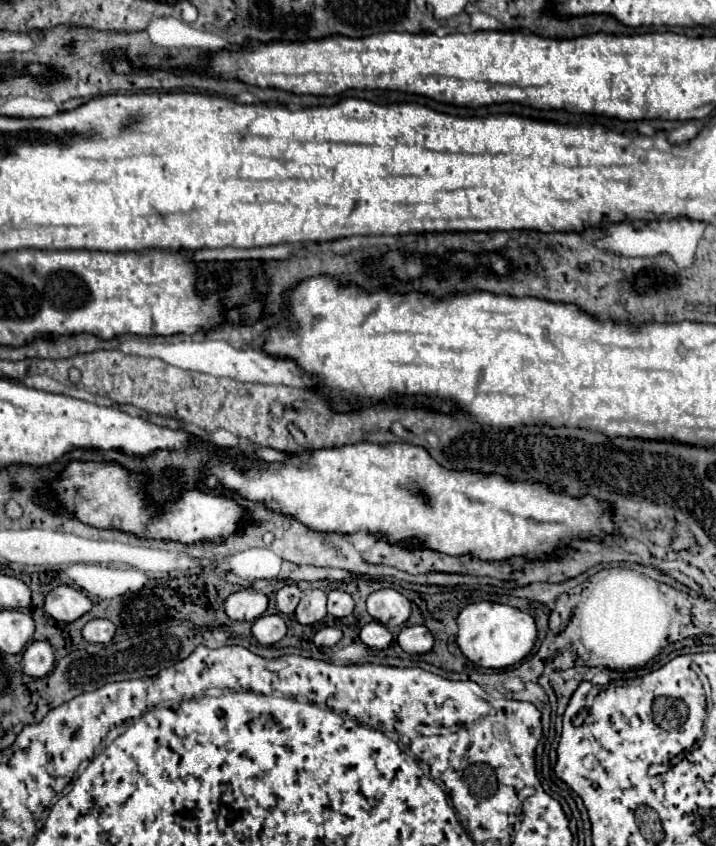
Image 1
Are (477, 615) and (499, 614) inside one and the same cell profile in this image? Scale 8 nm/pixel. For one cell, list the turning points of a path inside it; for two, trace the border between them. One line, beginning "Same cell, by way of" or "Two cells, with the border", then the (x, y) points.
Same cell, by way of (488, 621)

